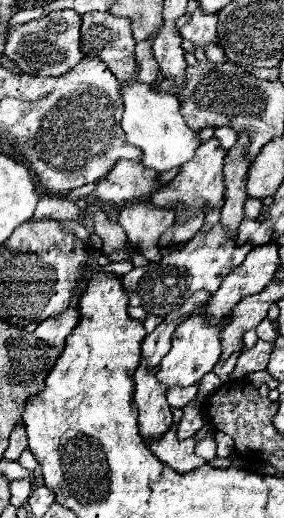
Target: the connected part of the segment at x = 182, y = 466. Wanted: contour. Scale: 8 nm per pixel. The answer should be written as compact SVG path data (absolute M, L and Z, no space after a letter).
M173 424L169 428L169 432L165 432L165 436L161 436L159 440L145 440L145 444L163 464L173 468L175 472L185 474L185 472L191 472L191 470L203 466L205 460L195 456L193 446L197 444L199 438L207 436L207 432L213 432L213 426L205 424L193 438L187 438L187 440L175 438L175 428L177 428L177 424Z

